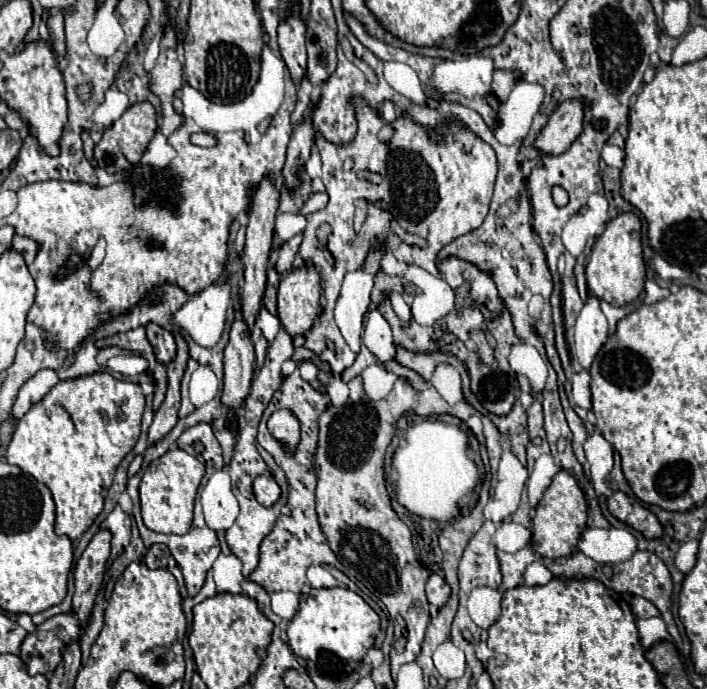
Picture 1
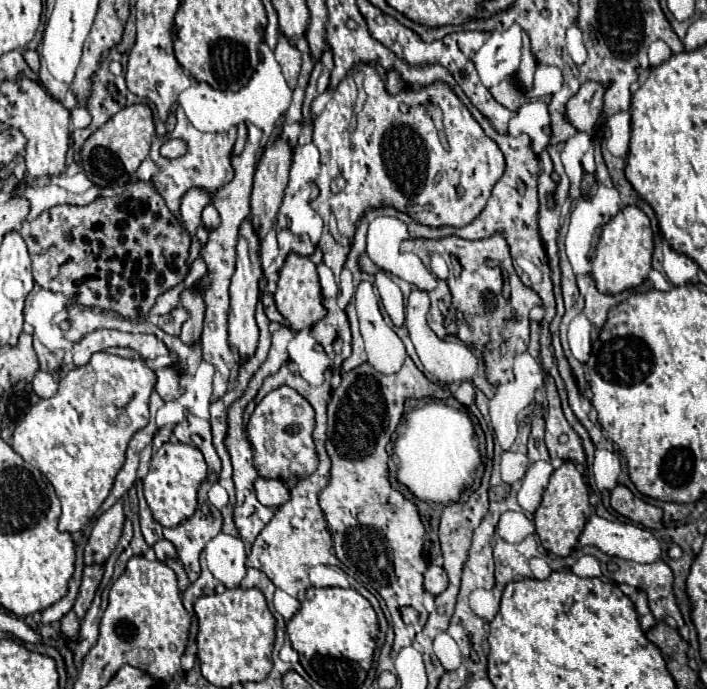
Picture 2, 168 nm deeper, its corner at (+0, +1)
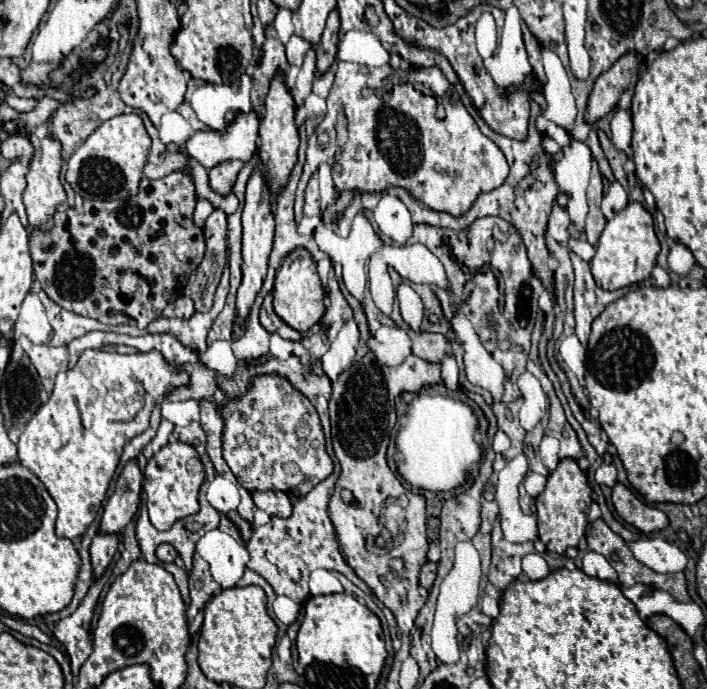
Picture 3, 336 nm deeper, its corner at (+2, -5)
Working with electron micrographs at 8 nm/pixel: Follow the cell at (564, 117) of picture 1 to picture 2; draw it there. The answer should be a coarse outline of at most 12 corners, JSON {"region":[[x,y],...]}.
{"region":[[587,81],[567,103],[567,119],[593,131],[603,111],[605,85]]}

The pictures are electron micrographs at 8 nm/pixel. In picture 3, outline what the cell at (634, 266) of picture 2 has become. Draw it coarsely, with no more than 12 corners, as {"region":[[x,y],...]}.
{"region":[[641,203],[607,221],[591,259],[605,291],[649,279],[659,241]]}

